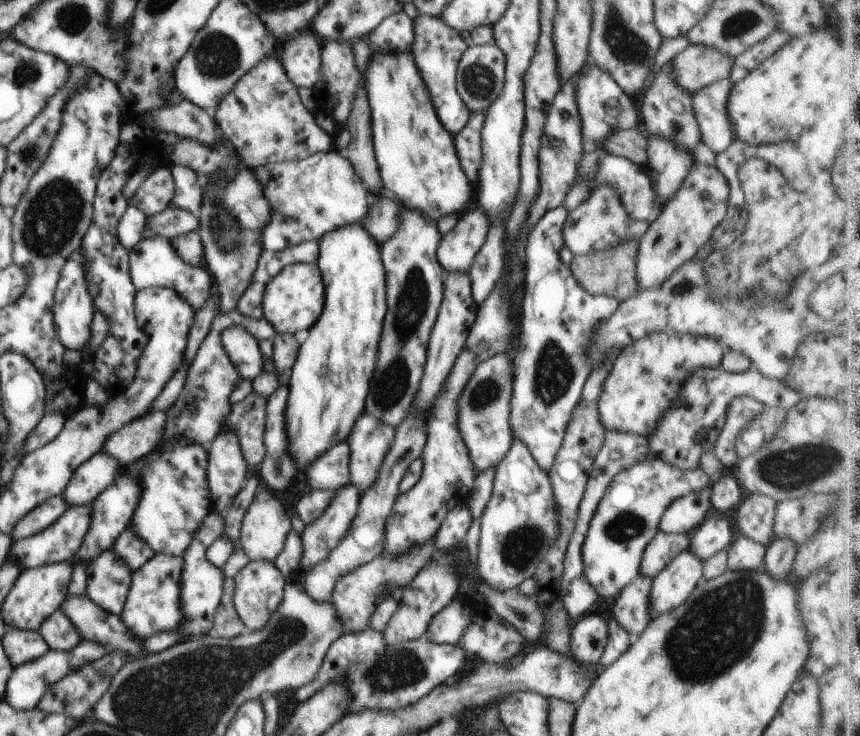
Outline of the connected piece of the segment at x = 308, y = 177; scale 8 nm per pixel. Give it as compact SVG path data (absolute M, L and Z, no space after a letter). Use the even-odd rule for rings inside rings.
M336 150L302 161L269 163L253 168L271 205L271 222L261 233L261 261L305 241L319 241L326 233L369 216L370 193L354 173L350 162Z

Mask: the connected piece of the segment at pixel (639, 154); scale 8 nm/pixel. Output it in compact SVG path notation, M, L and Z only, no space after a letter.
M640 126L612 132L609 140L601 147L610 155L626 158L636 165L644 166L649 160L646 134Z

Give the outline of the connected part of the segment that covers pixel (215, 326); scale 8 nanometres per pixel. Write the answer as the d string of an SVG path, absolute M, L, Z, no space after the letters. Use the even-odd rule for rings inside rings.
M218 296L216 298L214 322L212 322L208 336L200 344L198 354L196 354L190 370L188 370L186 388L180 394L178 402L174 404L174 408L168 410L164 442L168 442L174 436L184 436L188 440L200 440L200 444L204 446L204 449L208 450L216 436L219 436L225 421L231 414L230 396L242 379L235 366L232 365L226 350L224 350L224 344L222 344L222 332L230 328L230 326L242 326L244 329L255 332L258 342L260 340L272 340L277 334L272 328L272 324L268 324L268 320L264 320L264 318L254 320L254 318L240 315L240 312L237 312L236 309L222 314L220 312L220 296Z

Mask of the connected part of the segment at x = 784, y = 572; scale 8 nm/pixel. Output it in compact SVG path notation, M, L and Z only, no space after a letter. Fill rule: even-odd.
M778 538L768 547L764 562L766 570L776 580L786 580L792 572L792 562L796 558L796 546L788 539Z

